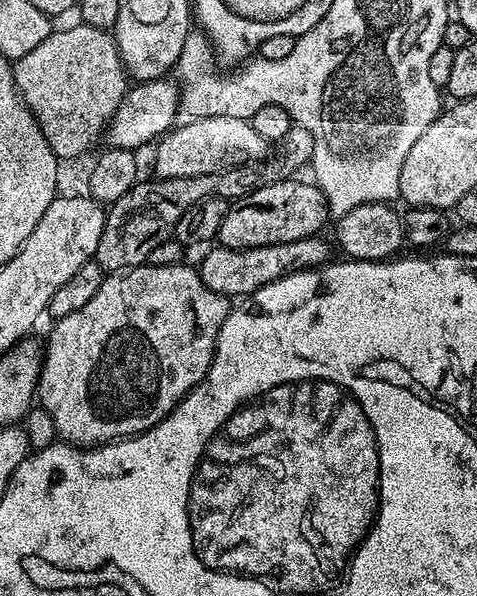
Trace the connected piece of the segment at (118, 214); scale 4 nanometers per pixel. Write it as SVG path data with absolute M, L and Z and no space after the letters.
M292 124L290 131L278 142L279 154L268 155L261 161L251 161L247 165L229 167L225 171L217 171L213 175L189 175L173 179L140 180L128 193L121 195L115 204L106 210L105 227L101 231L101 243L97 243L94 260L108 274L131 269L134 265L146 262L149 251L160 243L172 240L177 222L193 203L201 203L201 199L220 197L229 203L240 201L247 193L257 191L266 185L294 178L299 168L306 166L311 160L313 151L313 135L305 131L305 127Z

